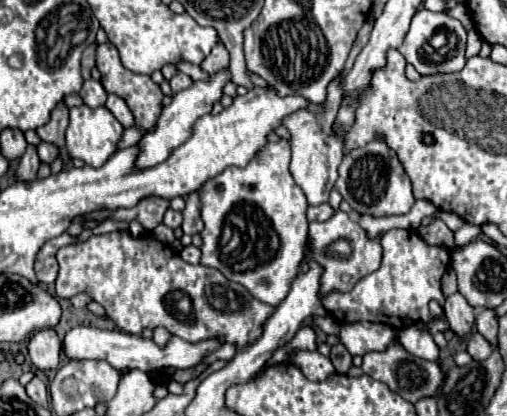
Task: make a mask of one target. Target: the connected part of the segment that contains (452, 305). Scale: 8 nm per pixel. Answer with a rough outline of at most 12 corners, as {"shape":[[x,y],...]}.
{"shape":[[460,292],[446,298],[444,314],[458,336],[474,326],[474,308]]}

